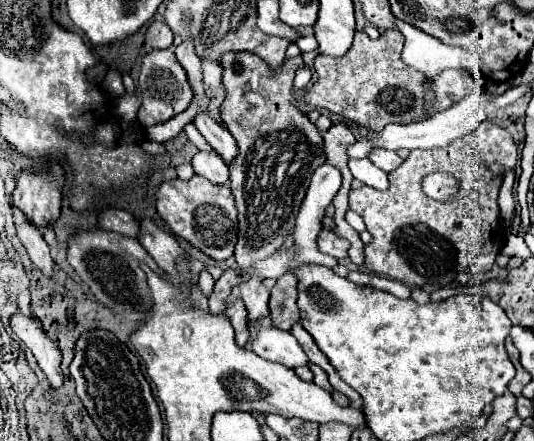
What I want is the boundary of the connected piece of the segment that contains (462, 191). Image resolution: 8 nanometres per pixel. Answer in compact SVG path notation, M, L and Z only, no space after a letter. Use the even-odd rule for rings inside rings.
M485 120L471 134L453 140L445 148L411 150L407 160L389 174L391 186L387 192L377 192L375 188L369 188L369 186L351 190L349 208L363 218L367 230L373 236L373 242L365 246L365 268L373 274L403 282L409 288L415 288L415 286L443 288L453 284L455 276L461 272L467 272L471 276L489 272L501 250L501 240L503 240L495 178L501 178L503 166L513 168L515 162L517 162L517 144L513 142L511 134L505 132L501 126L497 126L495 122ZM437 170L457 170L455 178L459 180L461 188L457 192L457 198L453 198L451 202L435 202L421 192L421 178Z

